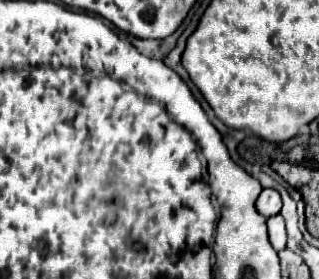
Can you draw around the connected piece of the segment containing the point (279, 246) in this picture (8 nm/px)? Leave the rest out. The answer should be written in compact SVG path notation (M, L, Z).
M281 214L277 216L271 216L267 220L267 228L269 228L269 240L273 244L273 248L279 252L285 248L285 224L283 224L283 218Z

